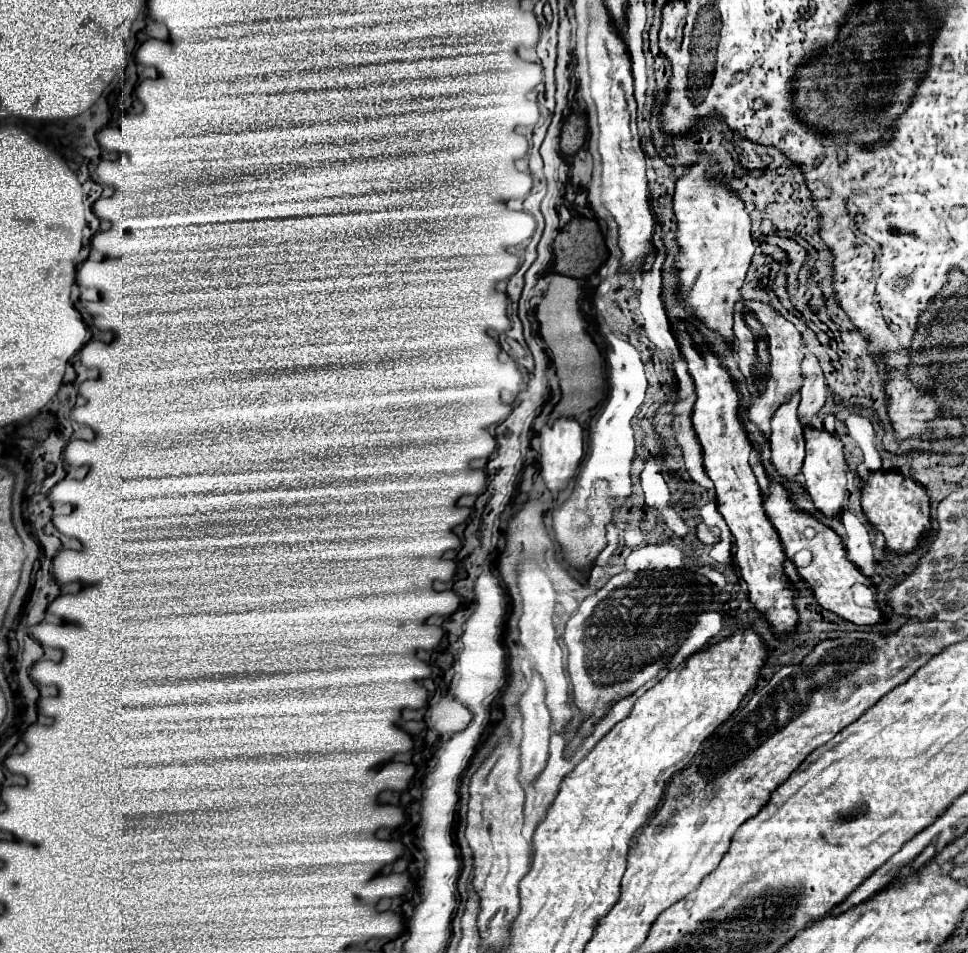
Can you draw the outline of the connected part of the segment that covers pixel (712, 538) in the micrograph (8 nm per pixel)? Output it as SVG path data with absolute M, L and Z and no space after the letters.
M700 523L700 525L696 527L696 535L698 535L698 539L700 539L702 543L714 545L714 543L720 539L720 529L718 529L718 527L708 527L708 525Z

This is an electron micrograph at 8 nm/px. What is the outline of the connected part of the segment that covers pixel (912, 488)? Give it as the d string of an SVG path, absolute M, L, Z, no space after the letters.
M896 471L870 473L868 483L862 483L862 509L868 521L884 535L886 549L894 555L906 555L918 549L920 539L930 533L930 501L924 487Z

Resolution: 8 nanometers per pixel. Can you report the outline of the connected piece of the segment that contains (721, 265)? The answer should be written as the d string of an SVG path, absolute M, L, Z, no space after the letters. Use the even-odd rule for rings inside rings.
M708 153L698 155L700 163L688 167L676 183L674 215L678 219L676 245L680 249L674 259L678 273L676 287L678 295L688 297L692 319L718 333L728 345L734 345L734 305L742 299L740 289L754 255L750 215L736 193L708 181L708 171L714 167L708 163L708 157Z

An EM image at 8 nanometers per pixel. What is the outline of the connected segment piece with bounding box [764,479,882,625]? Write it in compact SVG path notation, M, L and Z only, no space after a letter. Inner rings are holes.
M768 479L768 489L770 489L770 497L764 501L764 509L768 513L768 519L772 521L772 525L776 527L778 535L780 535L780 541L782 541L782 547L784 547L784 555L792 561L794 555L802 549L810 551L812 553L812 561L810 565L806 567L798 567L798 575L808 583L808 587L814 591L814 597L818 599L818 603L836 613L840 619L844 621L850 621L854 625L878 625L882 623L882 611L878 609L876 601L872 607L860 607L856 605L854 601L854 593L852 593L852 587L856 583L860 585L872 585L868 577L864 577L846 557L846 551L844 551L844 545L842 545L842 539L828 527L824 527L820 521L816 521L814 517L810 517L808 513L802 513L802 511L796 511L794 509L794 501L792 501L792 495L788 493L788 489L780 483L774 483L772 479Z

